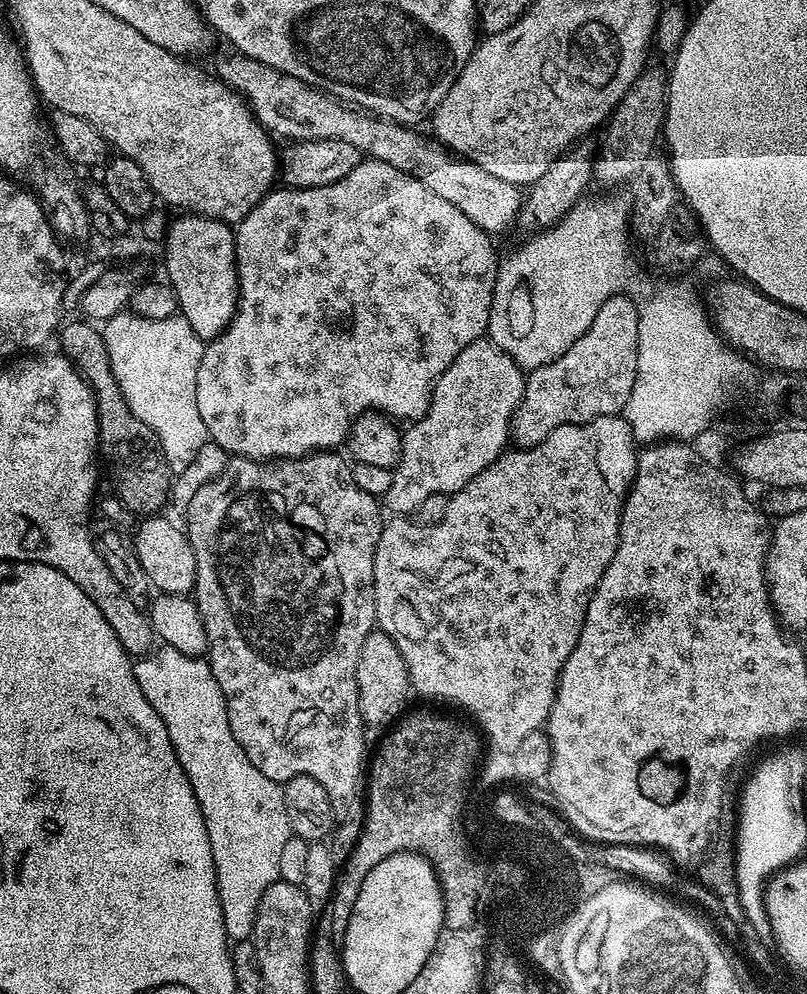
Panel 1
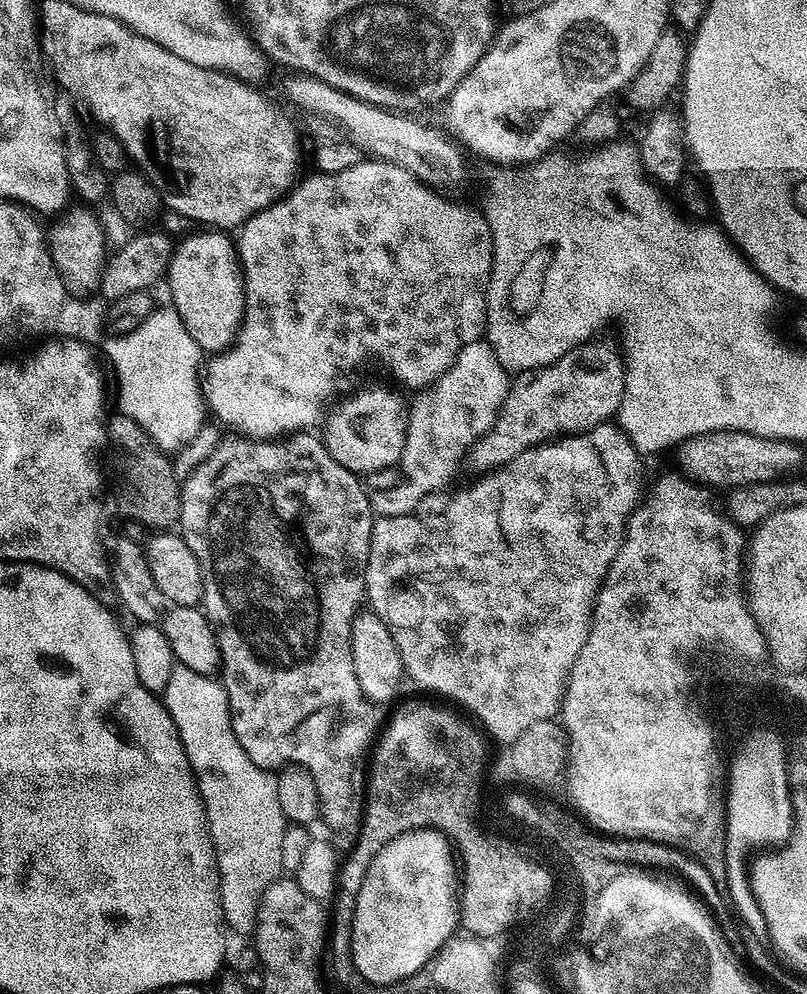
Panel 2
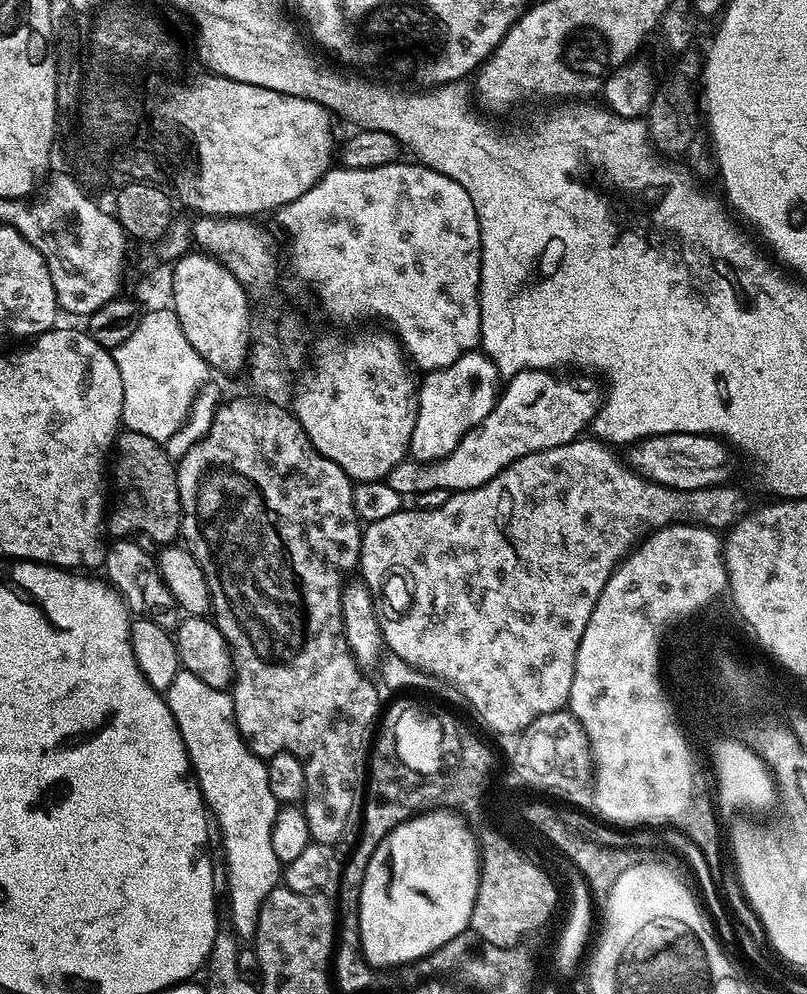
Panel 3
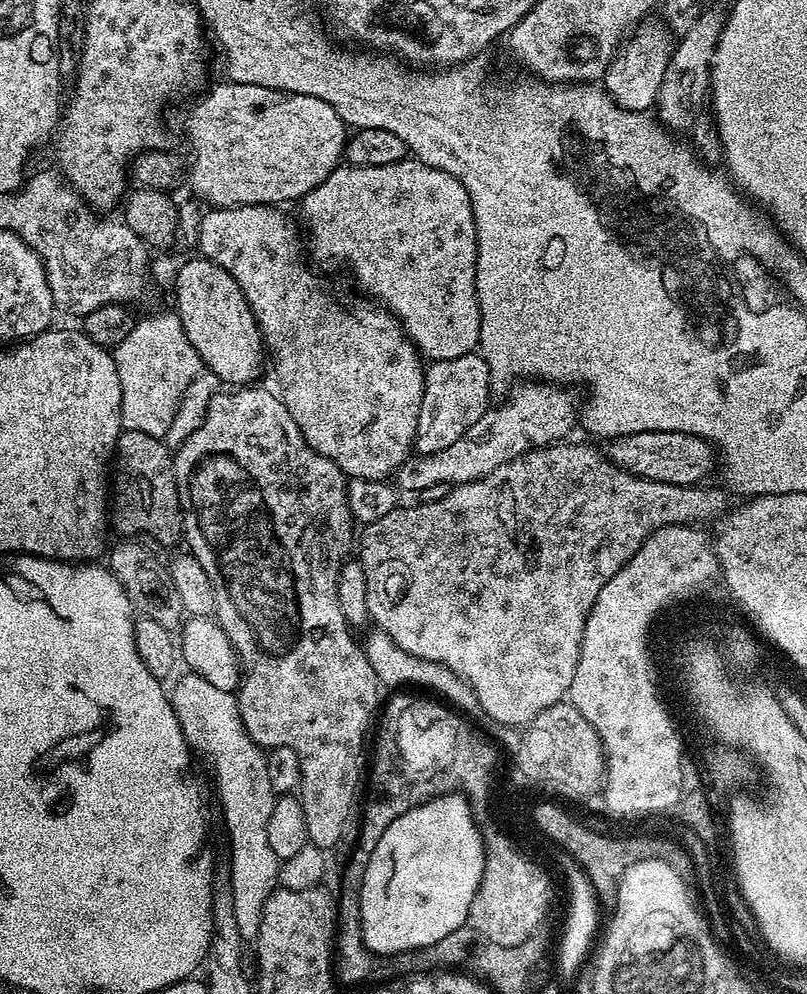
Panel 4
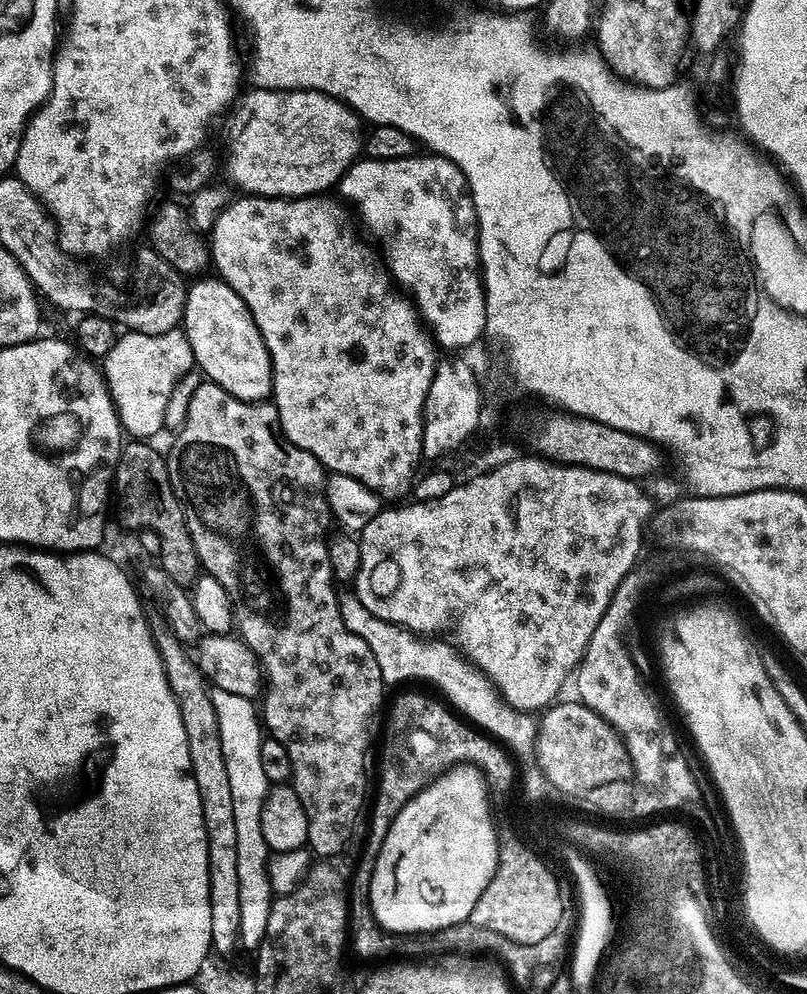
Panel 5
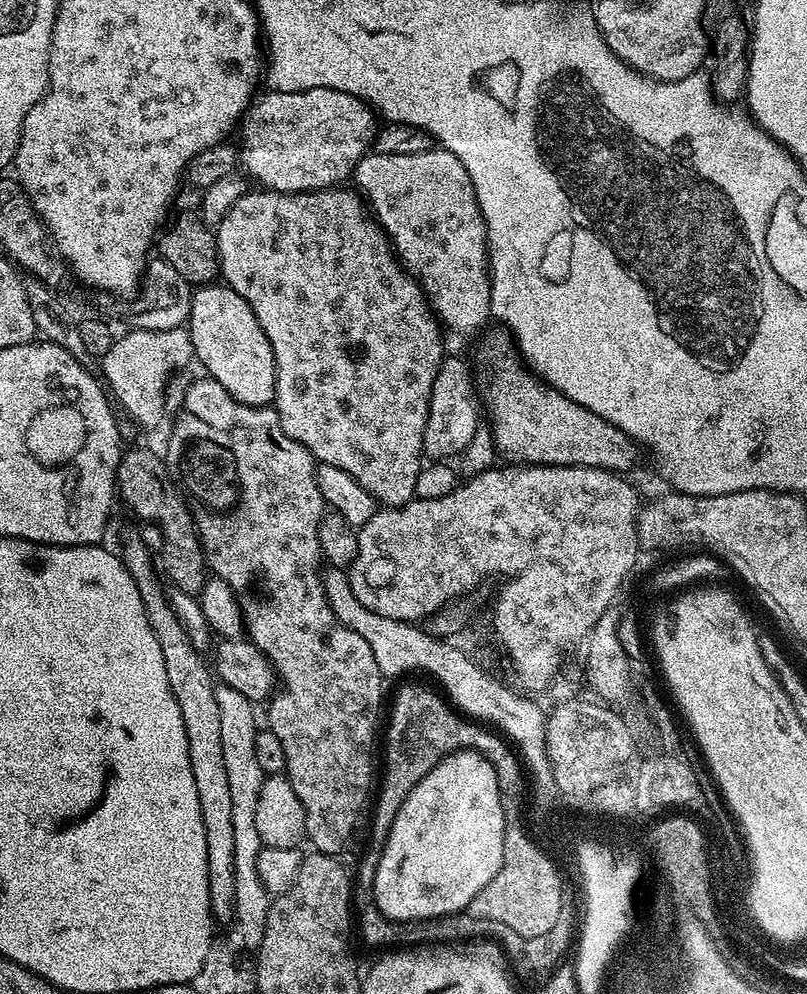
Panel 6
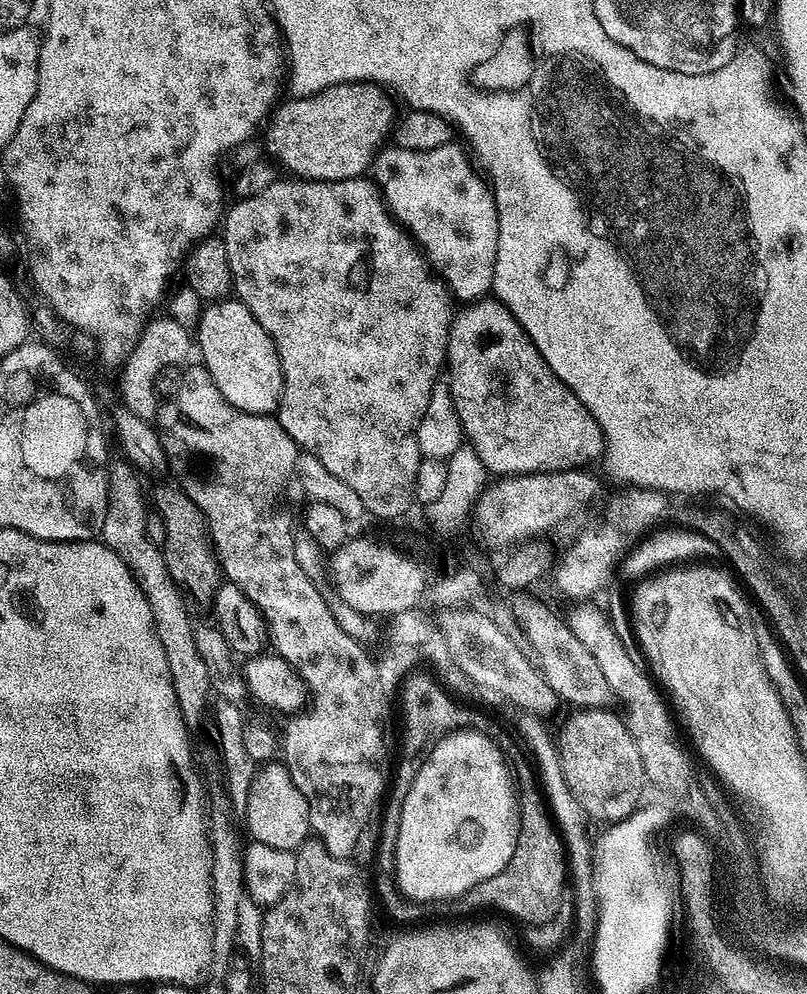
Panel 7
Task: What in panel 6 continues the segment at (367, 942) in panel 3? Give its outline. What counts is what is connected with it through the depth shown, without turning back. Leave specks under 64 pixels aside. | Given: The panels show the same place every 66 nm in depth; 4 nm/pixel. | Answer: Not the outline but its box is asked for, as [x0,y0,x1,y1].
[374,750,504,922]

